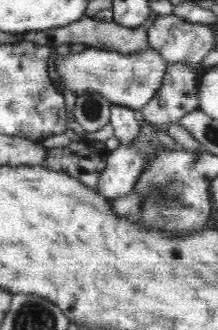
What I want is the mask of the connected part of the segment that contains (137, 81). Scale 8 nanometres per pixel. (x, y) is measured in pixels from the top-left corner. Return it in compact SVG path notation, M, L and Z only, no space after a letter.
M150 46L147 51L141 51L135 55L86 47L81 53L57 58L57 73L61 75L63 83L73 93L93 91L100 97L105 97L113 106L129 107L132 110L147 106L147 103L155 98L163 84L164 71L167 66L162 56Z

